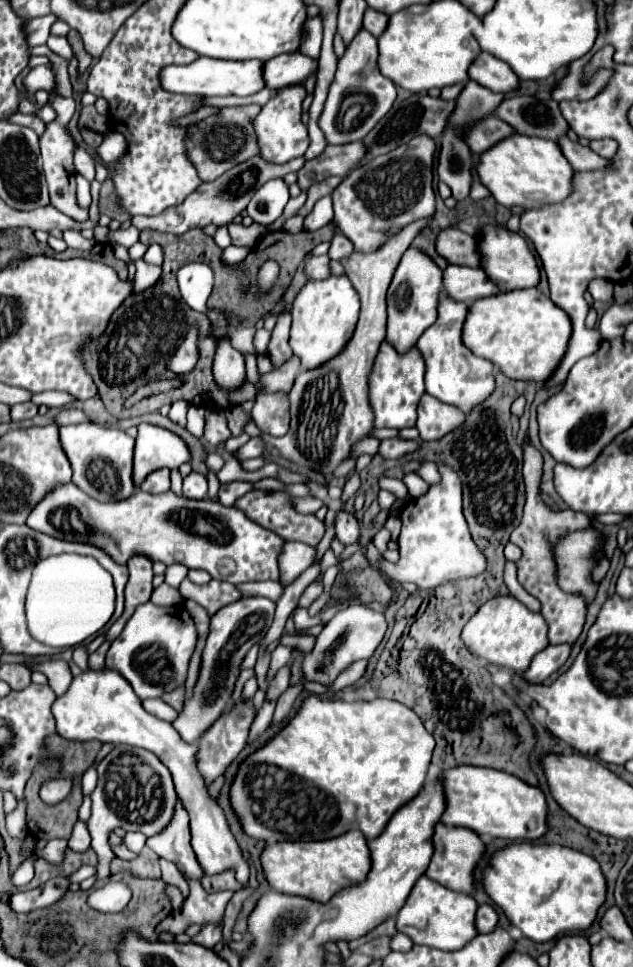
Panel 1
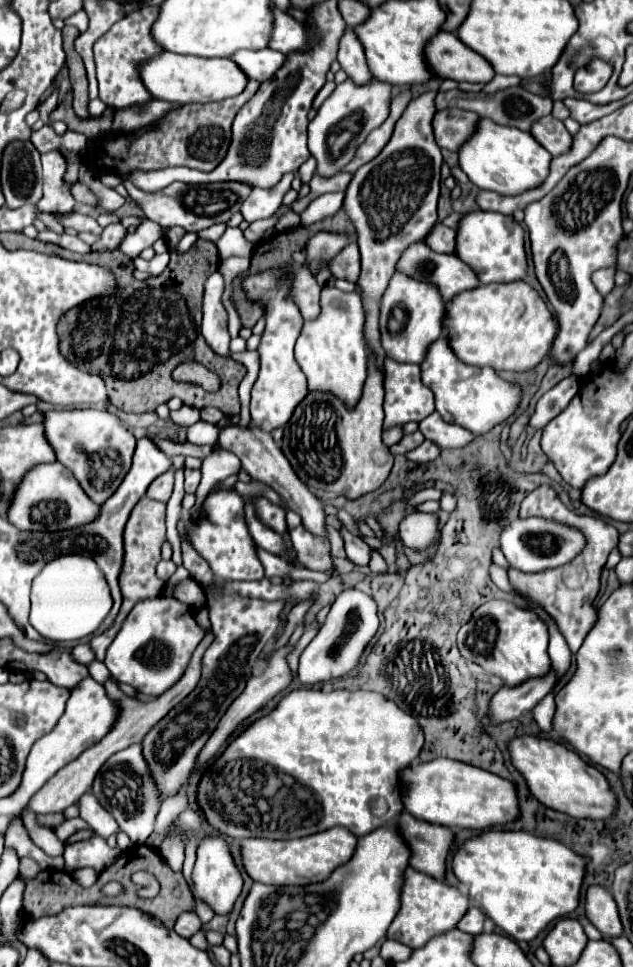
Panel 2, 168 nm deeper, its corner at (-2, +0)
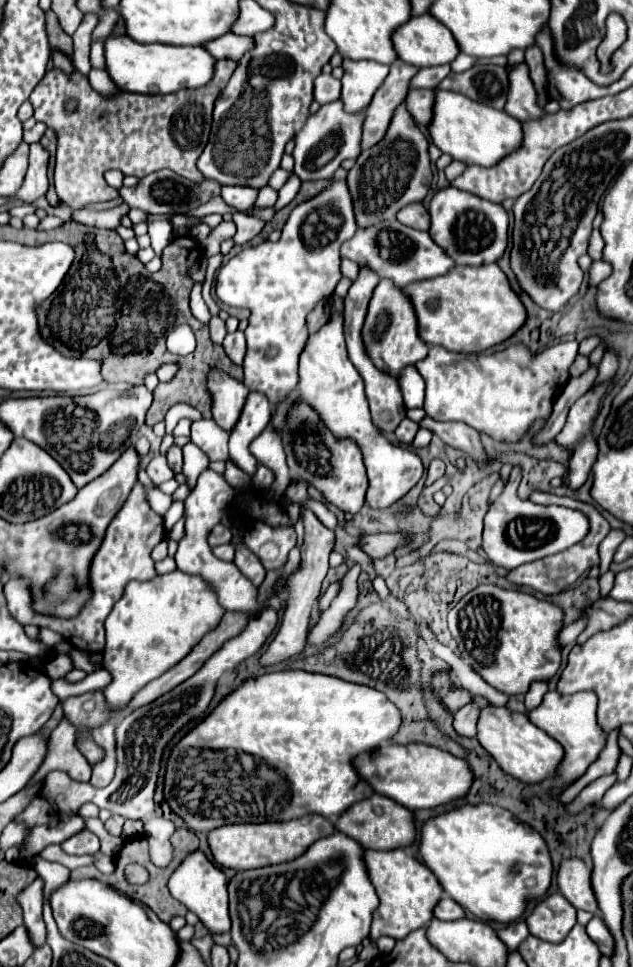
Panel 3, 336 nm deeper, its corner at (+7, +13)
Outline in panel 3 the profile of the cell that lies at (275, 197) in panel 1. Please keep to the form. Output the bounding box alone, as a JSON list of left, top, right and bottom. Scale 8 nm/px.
[221,186,257,212]

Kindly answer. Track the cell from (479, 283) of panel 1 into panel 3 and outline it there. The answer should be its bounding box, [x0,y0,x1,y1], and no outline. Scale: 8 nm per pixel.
[341,220,455,288]

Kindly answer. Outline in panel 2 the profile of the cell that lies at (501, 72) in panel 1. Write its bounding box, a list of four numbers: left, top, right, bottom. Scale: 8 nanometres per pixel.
[426,31,494,83]

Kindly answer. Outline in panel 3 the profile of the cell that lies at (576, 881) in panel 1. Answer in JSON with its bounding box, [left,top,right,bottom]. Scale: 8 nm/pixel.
[419,804,551,924]

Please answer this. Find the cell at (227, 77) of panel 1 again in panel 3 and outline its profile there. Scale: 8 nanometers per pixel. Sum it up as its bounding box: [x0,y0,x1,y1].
[103,36,215,94]

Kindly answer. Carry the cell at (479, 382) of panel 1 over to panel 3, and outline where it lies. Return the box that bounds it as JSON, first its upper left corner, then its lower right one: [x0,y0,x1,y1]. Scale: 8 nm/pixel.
[417,342,577,442]

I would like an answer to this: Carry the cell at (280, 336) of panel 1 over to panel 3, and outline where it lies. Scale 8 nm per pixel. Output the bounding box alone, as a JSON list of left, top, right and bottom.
[215,180,357,406]

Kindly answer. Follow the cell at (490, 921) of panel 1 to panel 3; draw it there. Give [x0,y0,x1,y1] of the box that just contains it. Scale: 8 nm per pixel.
[433,896,465,920]

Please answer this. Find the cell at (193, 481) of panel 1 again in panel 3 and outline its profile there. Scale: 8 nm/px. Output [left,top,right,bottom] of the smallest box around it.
[165,444,183,474]

